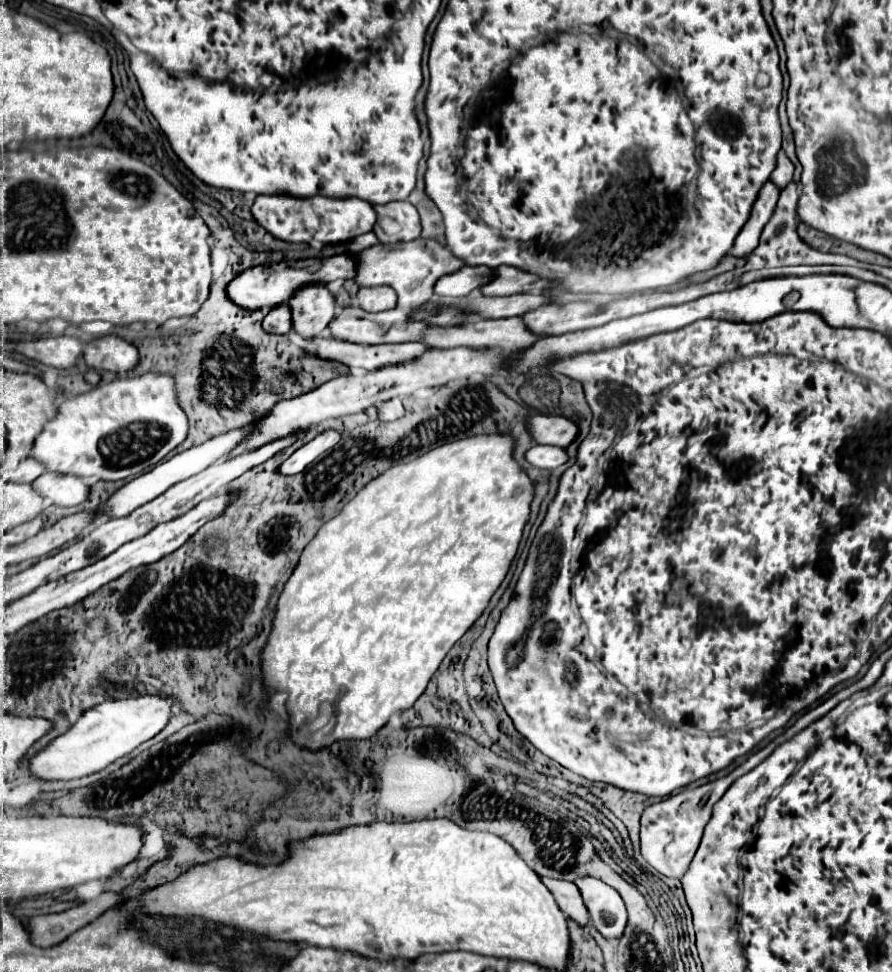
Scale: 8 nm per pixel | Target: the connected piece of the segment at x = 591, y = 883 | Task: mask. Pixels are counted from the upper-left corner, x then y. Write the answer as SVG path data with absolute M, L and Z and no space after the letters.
M579 877L575 885L583 895L595 929L605 939L621 939L627 925L627 911L619 893L595 877Z

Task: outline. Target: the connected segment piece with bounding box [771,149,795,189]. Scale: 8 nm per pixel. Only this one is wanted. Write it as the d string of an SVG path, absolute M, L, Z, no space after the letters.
M781 149L781 151L777 153L777 167L775 167L775 171L771 173L771 181L783 189L783 187L787 185L787 181L793 179L793 169L795 169L793 163L791 163L789 157L785 155L785 151Z

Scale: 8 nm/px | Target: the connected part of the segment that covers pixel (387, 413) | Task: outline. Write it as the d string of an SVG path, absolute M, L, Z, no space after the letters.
M399 397L381 403L381 405L377 407L377 411L379 411L379 419L381 419L381 421L395 421L395 419L403 417L403 413L405 413Z

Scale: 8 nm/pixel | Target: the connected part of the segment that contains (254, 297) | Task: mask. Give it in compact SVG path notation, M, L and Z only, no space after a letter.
M341 253L325 259L297 259L297 261L281 261L275 265L257 265L239 273L227 287L227 297L243 307L243 309L261 309L261 307L277 307L303 285L307 283L329 283L335 279L355 279L357 273L357 255Z

